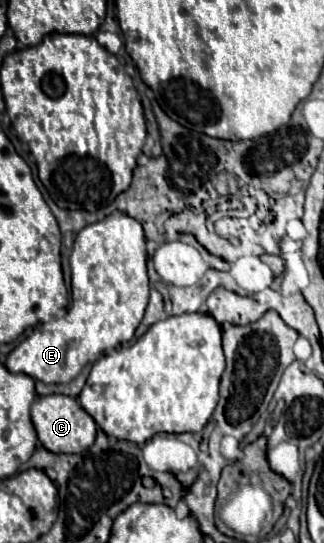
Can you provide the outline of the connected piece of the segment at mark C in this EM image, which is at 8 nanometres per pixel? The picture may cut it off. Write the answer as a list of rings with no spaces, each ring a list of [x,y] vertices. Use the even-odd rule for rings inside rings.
[[[67,395],[37,397],[31,405],[31,421],[35,425],[35,431],[39,431],[41,445],[51,453],[81,453],[93,445],[97,433],[93,417],[87,415],[77,399],[71,399]]]

